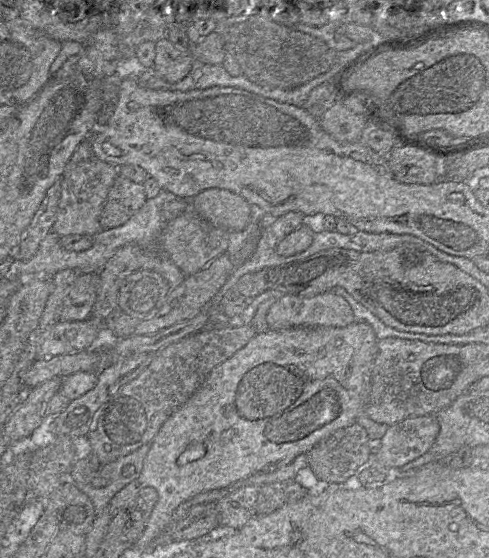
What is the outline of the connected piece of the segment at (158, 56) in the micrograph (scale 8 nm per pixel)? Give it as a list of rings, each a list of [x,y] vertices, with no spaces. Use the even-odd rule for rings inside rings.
[[[167,38],[155,43],[153,68],[167,82],[183,80],[192,68],[193,57],[190,52],[181,51]]]

